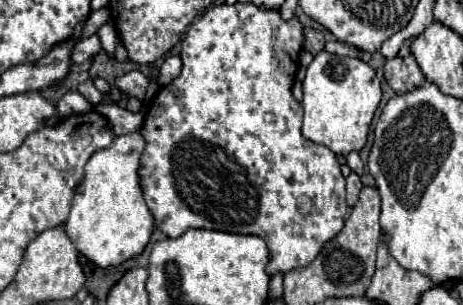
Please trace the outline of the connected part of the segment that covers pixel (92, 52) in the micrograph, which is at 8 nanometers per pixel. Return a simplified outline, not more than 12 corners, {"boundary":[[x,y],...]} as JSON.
{"boundary":[[97,35],[79,39],[71,63],[95,57],[101,49]]}

